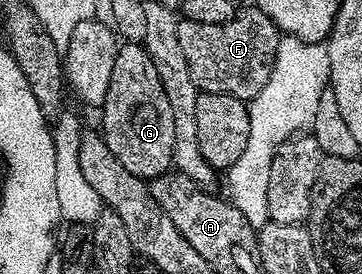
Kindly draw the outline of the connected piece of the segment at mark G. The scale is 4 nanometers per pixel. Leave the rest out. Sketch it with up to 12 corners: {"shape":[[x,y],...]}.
{"shape":[[118,45],[99,130],[146,180],[170,173],[175,116],[144,45]]}

